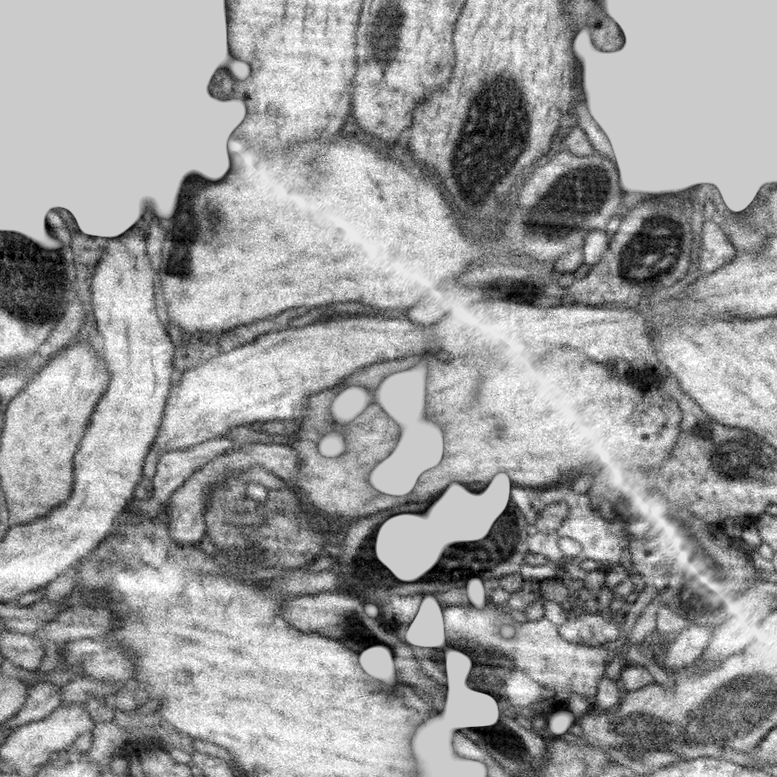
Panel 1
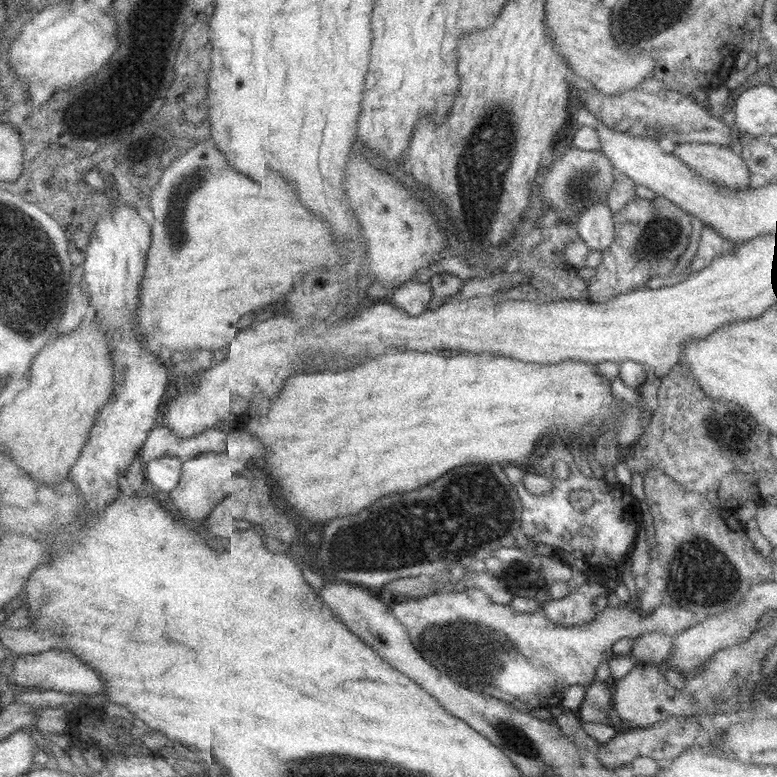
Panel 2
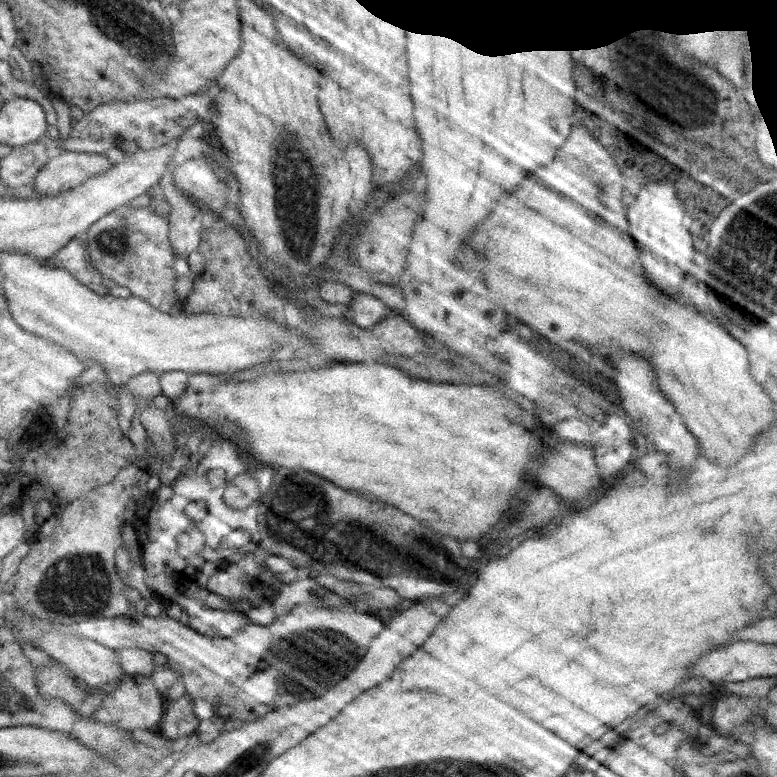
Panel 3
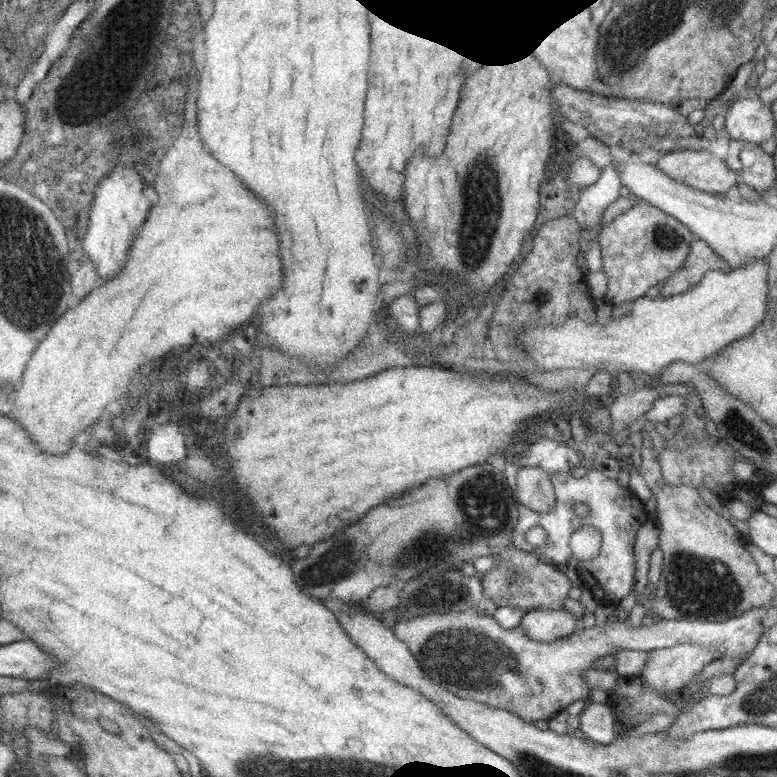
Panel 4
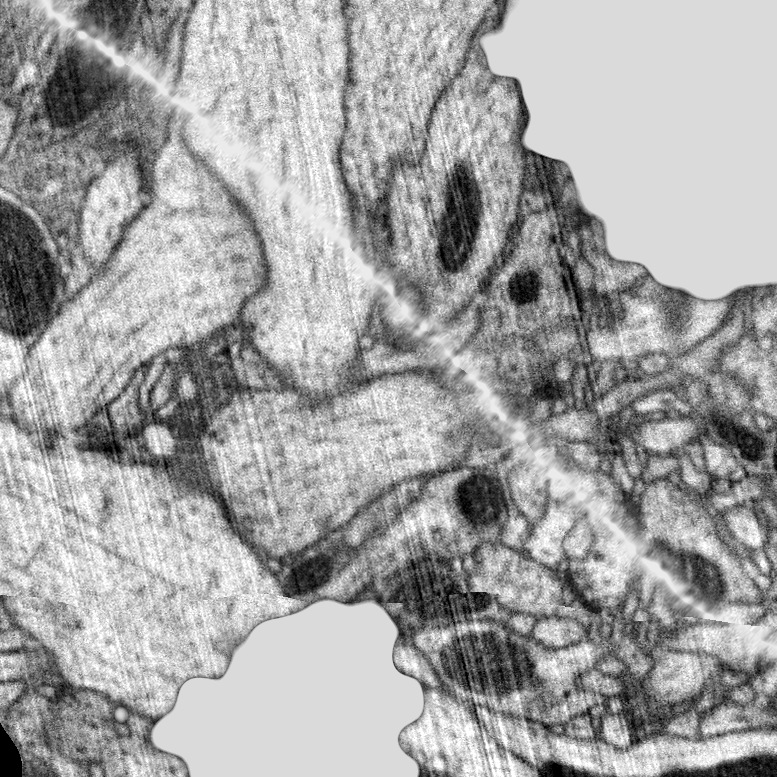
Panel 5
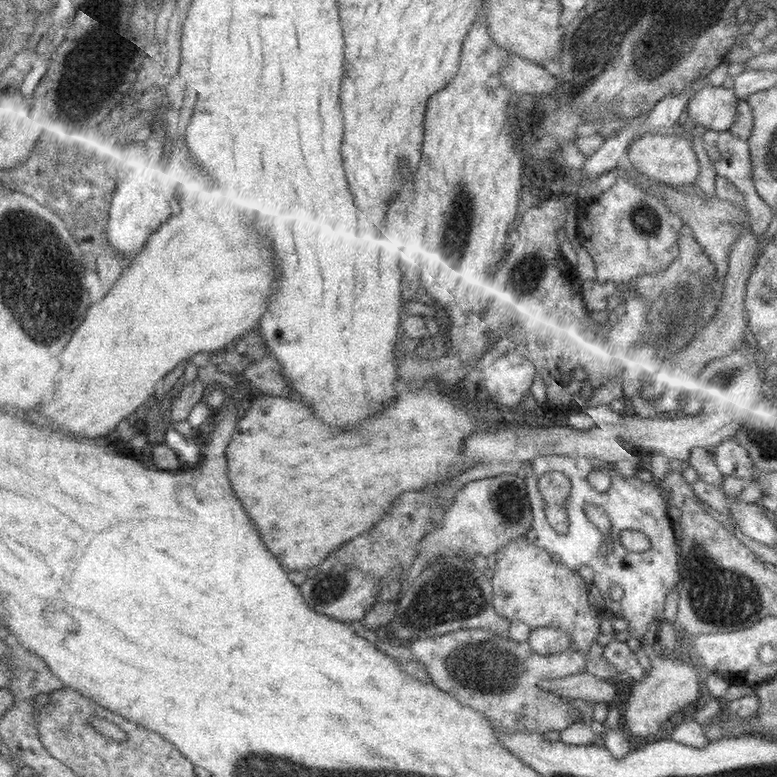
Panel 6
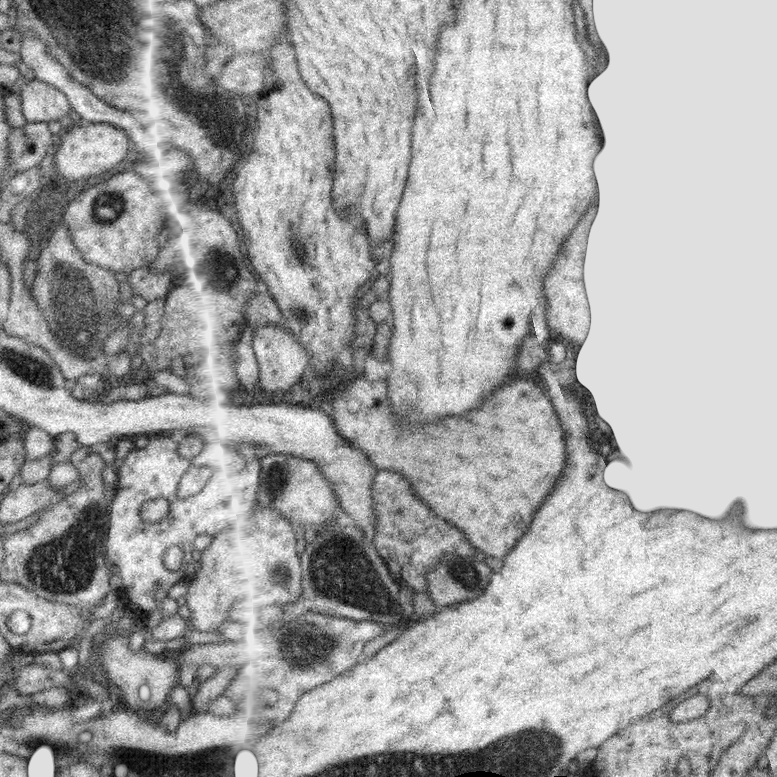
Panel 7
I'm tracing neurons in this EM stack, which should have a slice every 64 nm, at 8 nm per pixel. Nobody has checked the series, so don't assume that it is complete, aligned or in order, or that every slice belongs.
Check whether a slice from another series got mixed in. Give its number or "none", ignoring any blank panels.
none

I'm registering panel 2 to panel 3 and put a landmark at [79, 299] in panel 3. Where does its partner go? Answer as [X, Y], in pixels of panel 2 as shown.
[698, 289]

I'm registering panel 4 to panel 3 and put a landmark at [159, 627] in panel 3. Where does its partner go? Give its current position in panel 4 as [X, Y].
[617, 627]

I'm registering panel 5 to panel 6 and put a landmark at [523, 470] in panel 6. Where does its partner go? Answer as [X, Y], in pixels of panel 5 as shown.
[497, 461]

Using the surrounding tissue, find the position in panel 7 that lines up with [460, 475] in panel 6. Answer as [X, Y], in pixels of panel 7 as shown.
[328, 456]

